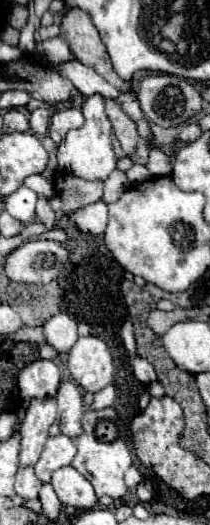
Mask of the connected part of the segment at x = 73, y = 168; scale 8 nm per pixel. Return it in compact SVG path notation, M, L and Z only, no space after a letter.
M93 94L85 100L83 104L83 116L85 116L85 124L79 130L71 130L65 136L65 144L59 144L59 152L57 152L57 160L59 160L59 168L67 174L73 174L77 178L83 180L107 180L109 174L115 170L117 158L115 152L111 148L111 122L105 114L105 98L101 94Z

